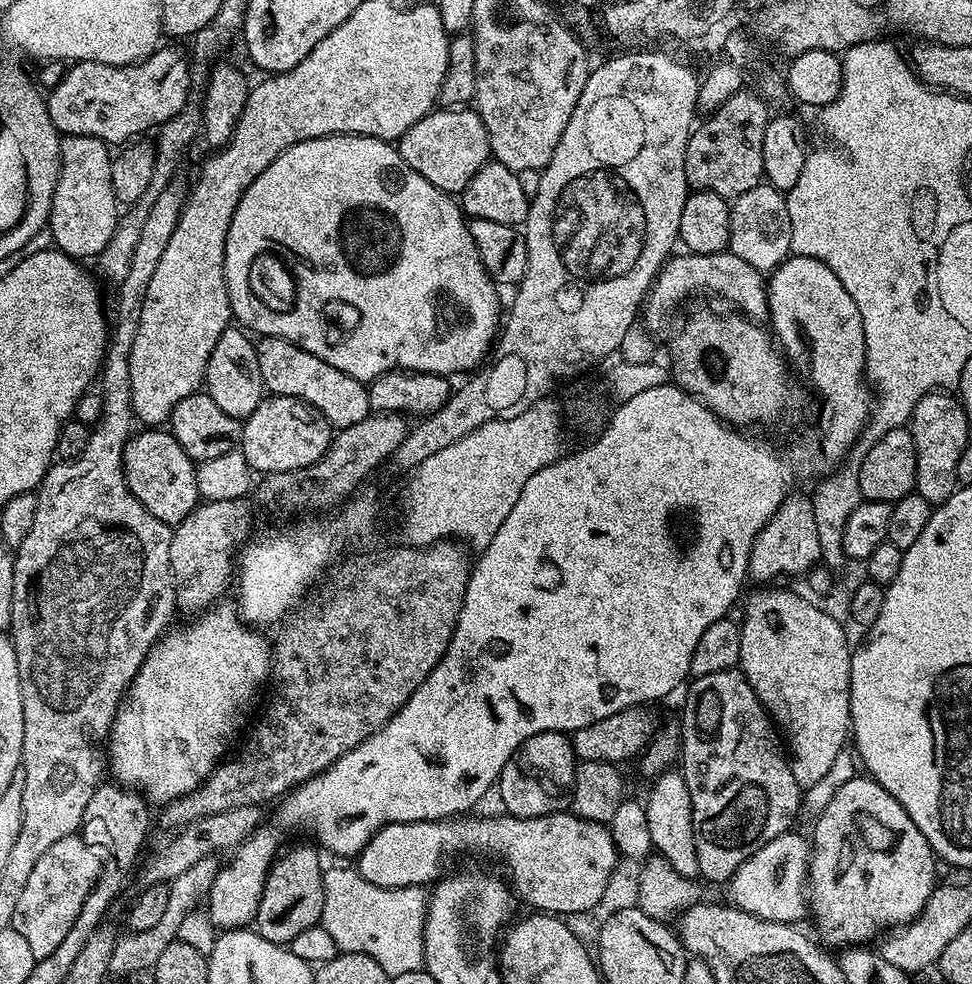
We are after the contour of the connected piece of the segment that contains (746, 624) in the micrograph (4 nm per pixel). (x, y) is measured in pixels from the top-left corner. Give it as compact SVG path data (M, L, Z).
M774 586L757 587L743 601L744 620L740 626L739 671L750 682L754 694L764 703L775 727L788 739L786 752L790 757L794 782L801 790L814 786L834 766L834 758L845 751L852 731L852 707L850 706L850 678L852 677L852 653L848 648L848 636L844 628L828 612L811 604L796 592L787 592Z

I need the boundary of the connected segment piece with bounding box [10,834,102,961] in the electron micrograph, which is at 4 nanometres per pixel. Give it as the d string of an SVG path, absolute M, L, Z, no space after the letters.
M80 834L54 842L54 846L38 858L34 870L30 870L30 878L26 878L26 887L18 898L18 906L14 906L14 918L10 925L22 934L22 938L26 938L37 961L54 954L54 950L62 946L62 938L70 934L70 926L74 926L74 918L78 918L86 896L100 876L101 867L101 853L89 846Z

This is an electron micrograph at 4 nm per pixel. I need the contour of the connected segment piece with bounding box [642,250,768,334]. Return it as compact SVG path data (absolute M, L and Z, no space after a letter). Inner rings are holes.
M725 250L718 254L679 254L665 260L660 271L656 273L648 289L646 299L642 305L642 320L647 331L656 334L656 331L672 316L672 311L683 302L687 296L695 292L713 292L716 296L725 296L732 304L737 304L741 313L752 318L768 316L768 290L765 273L750 266L738 254Z

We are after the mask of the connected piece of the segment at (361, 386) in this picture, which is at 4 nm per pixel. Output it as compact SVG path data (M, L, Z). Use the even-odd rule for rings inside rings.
M263 337L256 344L256 353L262 382L271 395L298 398L314 406L337 429L354 426L354 422L362 422L362 418L370 415L365 381L350 378L350 374L342 374L342 370L334 370L330 362L322 362L322 358L282 338Z

